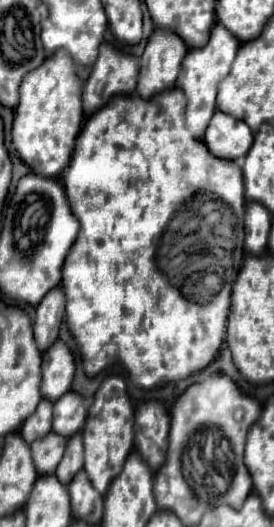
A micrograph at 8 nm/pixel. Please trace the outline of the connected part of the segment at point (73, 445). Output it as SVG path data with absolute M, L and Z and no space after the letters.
M75 433L67 439L65 457L61 459L61 465L57 467L57 479L67 485L73 475L83 467L83 445L81 445L81 433Z

